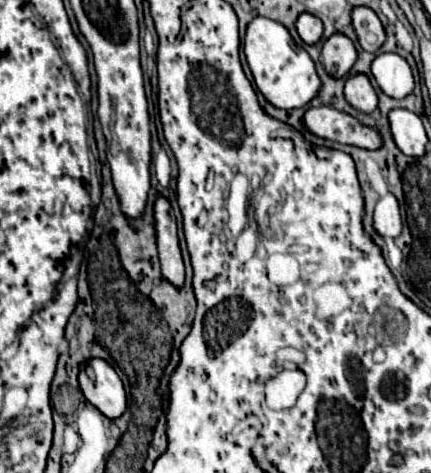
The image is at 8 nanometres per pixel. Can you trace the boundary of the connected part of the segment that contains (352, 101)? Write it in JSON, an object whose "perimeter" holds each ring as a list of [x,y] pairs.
{"perimeter":[[[355,75],[355,77],[347,79],[345,99],[351,107],[355,107],[363,113],[373,113],[377,109],[377,95],[365,75]]]}

